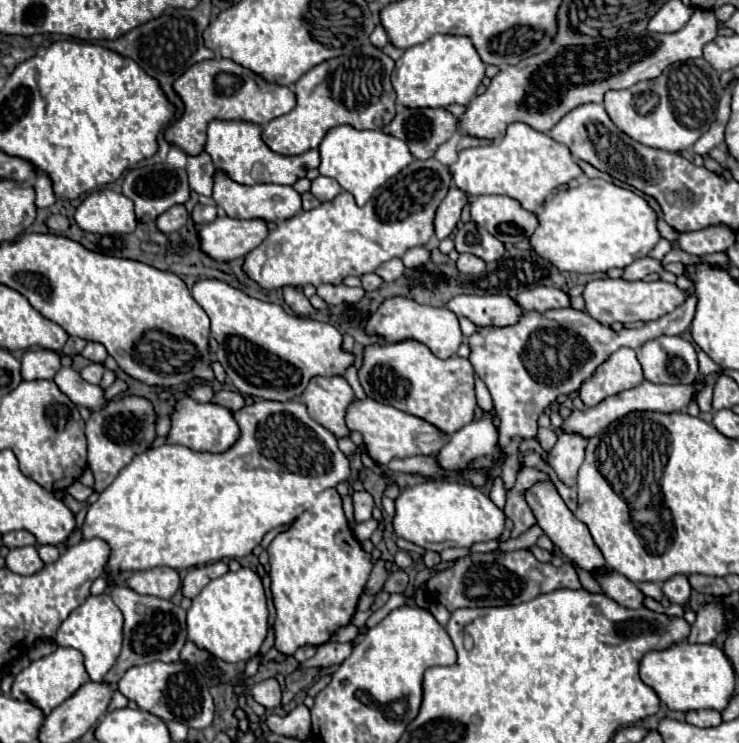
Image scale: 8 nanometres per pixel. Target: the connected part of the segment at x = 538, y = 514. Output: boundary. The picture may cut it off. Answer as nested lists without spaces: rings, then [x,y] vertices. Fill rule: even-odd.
[[[550,479],[538,481],[538,483],[534,483],[530,489],[526,489],[526,491],[524,491],[524,499],[526,499],[528,507],[532,509],[532,513],[534,513],[534,517],[536,517],[536,523],[538,523],[538,525],[542,527],[542,531],[550,537],[550,541],[562,549],[562,553],[564,553],[568,559],[572,559],[574,563],[578,563],[578,565],[580,565],[582,569],[586,569],[588,573],[594,573],[596,569],[606,567],[606,561],[604,561],[600,549],[594,545],[588,527],[586,527],[582,521],[578,521],[578,519],[574,517],[574,513],[566,507],[566,503],[564,503],[562,497],[558,495],[558,491],[556,491],[556,487],[554,487],[554,483],[552,483]]]

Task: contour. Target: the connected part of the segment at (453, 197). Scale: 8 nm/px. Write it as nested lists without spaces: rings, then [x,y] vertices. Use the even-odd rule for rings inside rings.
[[[452,185],[446,199],[442,201],[442,205],[436,211],[434,227],[436,227],[438,239],[446,239],[456,229],[460,213],[466,203],[468,203],[468,195],[462,189],[458,189],[456,185]]]

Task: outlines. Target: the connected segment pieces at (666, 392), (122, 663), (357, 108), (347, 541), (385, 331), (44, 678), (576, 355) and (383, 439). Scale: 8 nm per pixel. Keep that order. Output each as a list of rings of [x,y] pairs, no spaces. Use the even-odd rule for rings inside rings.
[[[642,381],[640,385],[620,391],[612,397],[606,397],[604,401],[600,401],[594,407],[586,407],[584,411],[580,409],[572,409],[572,413],[562,421],[558,433],[578,433],[586,439],[590,439],[594,433],[600,433],[600,429],[604,429],[606,425],[610,425],[610,421],[616,421],[618,417],[624,417],[628,411],[662,411],[662,413],[672,413],[672,411],[682,411],[688,407],[692,391],[700,391],[700,385],[654,385],[650,381]]]
[[[114,585],[110,595],[124,615],[124,645],[118,661],[106,673],[104,681],[116,685],[124,671],[134,665],[144,665],[150,661],[178,661],[178,653],[186,643],[186,611],[182,607],[166,599],[130,593],[130,589],[120,585]]]
[[[366,43],[352,57],[342,55],[316,65],[294,85],[296,107],[264,127],[264,143],[280,155],[300,155],[308,149],[316,149],[326,131],[336,125],[346,123],[356,129],[382,129],[396,113],[396,93],[390,83],[392,69],[394,61],[372,43]]]
[[[334,487],[318,493],[314,507],[306,509],[282,533],[272,539],[268,547],[268,557],[272,579],[270,589],[276,607],[276,649],[280,653],[294,655],[294,651],[302,645],[324,645],[338,627],[350,623],[372,569],[372,555],[362,549],[352,527],[348,525],[346,515],[342,511],[342,497]]]
[[[394,297],[384,301],[378,311],[370,317],[368,333],[378,333],[384,335],[386,341],[404,341],[404,339],[416,339],[420,343],[424,343],[436,357],[440,359],[448,359],[452,357],[458,347],[462,345],[462,331],[458,325],[458,317],[446,309],[446,307],[430,307],[430,305],[420,305],[412,299],[406,297]]]
[[[58,647],[54,653],[38,659],[38,661],[32,661],[24,671],[20,671],[14,677],[12,697],[20,699],[20,701],[32,701],[48,715],[54,707],[58,707],[62,701],[66,701],[70,695],[74,695],[78,691],[78,687],[84,685],[86,681],[88,681],[88,673],[84,669],[82,653],[72,647]]]
[[[690,291],[686,301],[680,307],[676,307],[672,313],[666,313],[658,321],[646,323],[638,329],[622,329],[618,333],[614,329],[594,321],[588,313],[566,307],[566,309],[548,309],[544,313],[526,311],[526,313],[522,313],[518,323],[514,323],[514,325],[482,327],[478,333],[470,335],[466,339],[466,343],[470,347],[470,357],[468,359],[470,359],[476,375],[484,381],[484,385],[488,387],[488,391],[494,399],[494,411],[500,417],[500,445],[508,445],[514,439],[514,435],[522,437],[522,439],[536,437],[538,415],[550,403],[554,403],[558,399],[558,395],[570,395],[570,393],[578,391],[582,381],[586,377],[590,377],[590,373],[594,373],[598,363],[606,361],[606,357],[610,353],[614,353],[616,349],[620,349],[620,347],[638,349],[642,343],[646,343],[648,339],[654,339],[658,335],[680,335],[682,331],[686,331],[690,327],[692,319],[694,319],[696,301],[698,301],[696,293]]]
[[[370,397],[354,399],[346,409],[346,427],[352,431],[358,431],[364,439],[368,457],[376,461],[378,465],[388,465],[392,457],[410,457],[410,455],[432,455],[438,453],[442,445],[446,445],[446,435],[440,429],[434,429],[434,425],[402,413],[390,405],[382,405]]]

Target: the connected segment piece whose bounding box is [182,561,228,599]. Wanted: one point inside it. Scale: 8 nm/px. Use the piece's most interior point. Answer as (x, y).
(195, 581)

